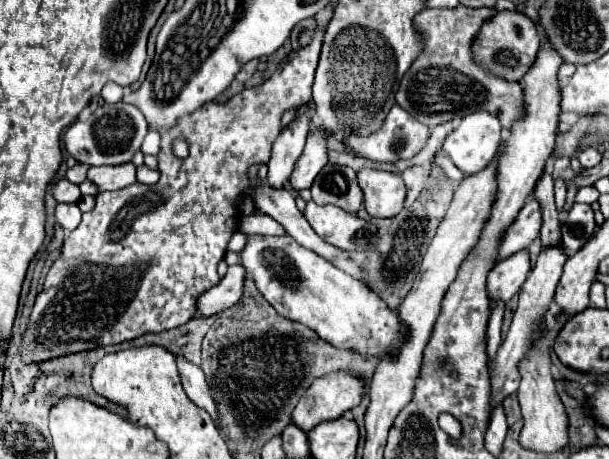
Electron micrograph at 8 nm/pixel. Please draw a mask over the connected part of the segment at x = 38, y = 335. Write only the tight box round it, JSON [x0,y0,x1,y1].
[23,26,323,362]

